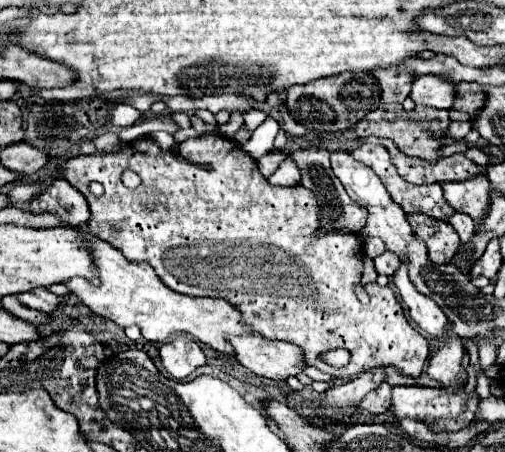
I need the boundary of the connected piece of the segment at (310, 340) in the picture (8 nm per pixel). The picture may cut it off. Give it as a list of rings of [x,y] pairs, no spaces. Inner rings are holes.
[[[212,133],[212,135],[202,135],[202,137],[196,137],[196,139],[188,139],[188,159],[184,159],[182,155],[178,155],[174,149],[172,151],[164,151],[160,149],[154,141],[150,139],[138,139],[138,141],[132,141],[132,143],[126,143],[120,153],[114,153],[114,155],[106,155],[106,153],[98,153],[98,155],[80,155],[80,157],[74,157],[70,161],[64,163],[64,179],[68,177],[68,183],[72,187],[76,187],[78,191],[84,193],[88,205],[90,205],[90,211],[92,211],[92,217],[90,221],[86,223],[88,229],[100,237],[102,241],[108,241],[110,245],[114,245],[116,249],[120,249],[130,261],[146,261],[154,267],[154,271],[158,273],[158,277],[172,289],[172,291],[178,291],[178,293],[184,293],[184,295],[194,295],[194,297],[222,297],[226,301],[230,301],[232,305],[236,305],[242,313],[242,323],[248,323],[254,333],[260,333],[264,335],[266,339],[282,339],[282,341],[292,341],[296,343],[298,347],[302,347],[304,351],[304,357],[306,357],[306,363],[308,365],[314,365],[318,367],[320,371],[324,373],[332,373],[336,377],[342,377],[342,379],[348,379],[348,377],[356,377],[358,373],[364,373],[368,369],[374,369],[374,367],[396,367],[400,373],[404,375],[410,375],[410,377],[418,377],[422,371],[424,371],[424,365],[428,361],[428,341],[416,331],[410,327],[408,319],[404,317],[404,311],[398,303],[398,299],[394,297],[392,289],[390,287],[380,287],[376,283],[368,283],[366,285],[366,291],[370,295],[370,303],[362,305],[358,301],[358,297],[354,295],[354,283],[360,281],[362,277],[362,271],[364,271],[364,243],[358,239],[356,233],[346,233],[346,231],[324,231],[322,229],[322,223],[320,223],[320,207],[318,207],[318,201],[316,197],[312,195],[312,191],[308,191],[304,185],[294,185],[294,187],[272,187],[270,183],[266,183],[266,179],[260,175],[260,171],[256,171],[256,161],[248,155],[248,153],[242,153],[236,143],[232,143],[230,139],[222,139],[218,133]],[[124,169],[132,169],[136,173],[140,173],[142,177],[142,183],[140,187],[136,189],[128,189],[122,185],[120,181],[120,175]],[[92,181],[100,181],[104,185],[104,195],[102,197],[94,197],[88,189],[88,185]],[[330,349],[346,349],[350,351],[350,361],[348,365],[336,369],[332,365],[328,365],[326,361],[322,361],[322,353],[330,351]]]

